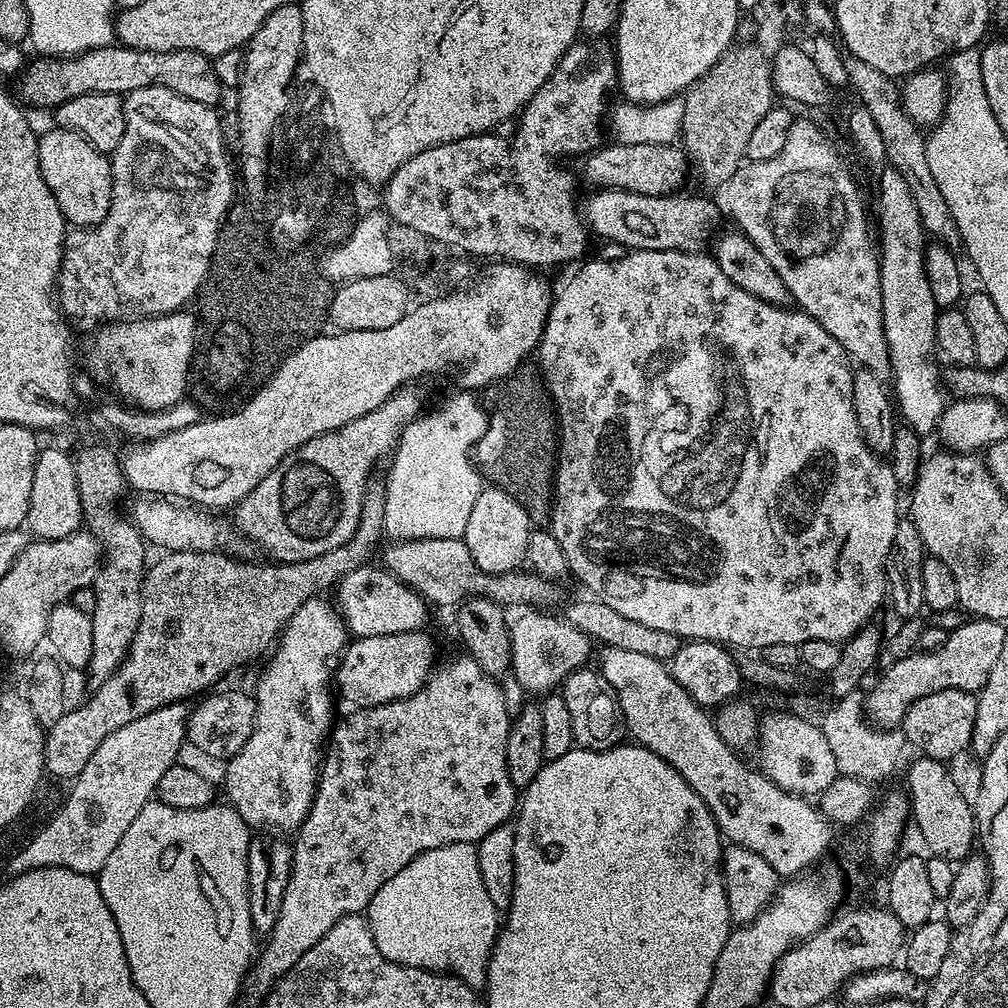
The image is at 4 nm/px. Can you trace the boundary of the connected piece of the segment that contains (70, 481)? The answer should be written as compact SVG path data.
M41 447L36 454L34 462L34 482L30 486L30 506L28 507L28 518L26 528L37 540L61 540L67 536L73 536L75 532L81 531L84 524L84 507L78 494L78 478L76 477L76 466L71 455L67 456L60 448Z

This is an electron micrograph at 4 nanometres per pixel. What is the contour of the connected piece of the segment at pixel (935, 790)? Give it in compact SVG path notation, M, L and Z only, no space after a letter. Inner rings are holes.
M921 755L908 768L906 795L910 805L910 820L920 831L924 844L931 855L941 856L953 862L965 860L973 855L978 840L978 829L973 805L964 797L960 784L948 773L949 765ZM973 844L973 848L972 848Z

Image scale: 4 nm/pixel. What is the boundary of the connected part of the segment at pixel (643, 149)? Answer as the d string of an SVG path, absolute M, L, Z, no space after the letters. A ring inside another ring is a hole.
M605 143L593 148L583 157L584 176L597 189L617 188L634 194L671 196L688 172L689 157L683 147L676 144L621 144Z

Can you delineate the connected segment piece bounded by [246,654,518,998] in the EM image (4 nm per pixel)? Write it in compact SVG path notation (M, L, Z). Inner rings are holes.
M461 654L457 660L452 660L448 668L437 667L430 679L423 684L412 696L401 700L395 700L389 704L379 704L377 708L362 708L349 711L349 716L344 716L335 721L330 735L326 741L326 747L322 752L322 763L318 769L316 781L316 796L312 799L312 805L307 818L300 823L296 844L291 845L292 869L286 882L286 894L282 894L282 910L278 910L278 922L274 922L274 930L267 935L268 945L255 957L254 963L249 967L246 977L246 992L257 998L268 995L268 991L276 985L277 980L289 972L296 965L298 958L310 950L310 946L318 946L318 942L332 929L343 916L360 914L367 909L374 894L390 878L398 874L414 858L418 858L424 851L434 850L436 847L444 847L450 843L476 844L489 834L495 827L508 824L513 819L518 808L518 790L508 773L506 766L506 742L508 741L508 729L510 727L510 712L504 705L504 692L499 688L497 681L478 666L478 662L467 654Z

